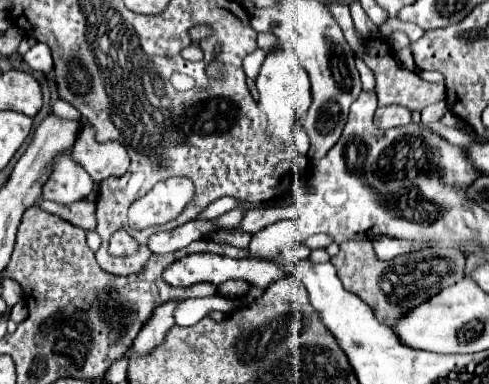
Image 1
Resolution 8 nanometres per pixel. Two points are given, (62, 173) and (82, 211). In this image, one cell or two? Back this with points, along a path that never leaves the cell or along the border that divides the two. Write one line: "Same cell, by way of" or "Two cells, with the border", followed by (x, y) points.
Two cells, with the border (42, 198), (48, 199), (49, 201), (54, 201), (55, 203), (58, 203), (62, 206), (69, 206), (75, 204), (77, 201), (85, 200)

